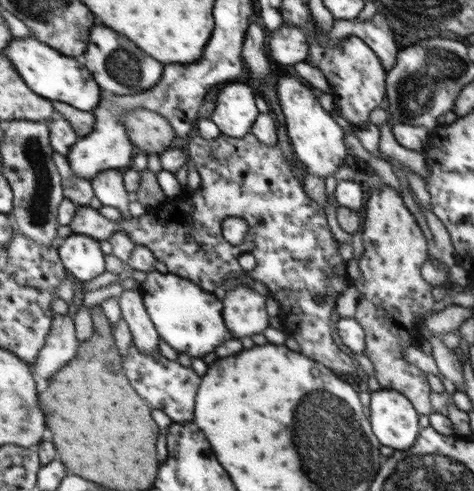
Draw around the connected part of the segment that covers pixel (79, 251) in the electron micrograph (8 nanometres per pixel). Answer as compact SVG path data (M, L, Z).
M72 234L58 244L60 261L68 271L84 283L104 273L104 253L96 238Z

